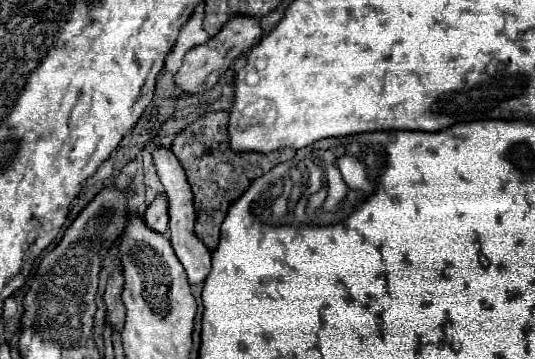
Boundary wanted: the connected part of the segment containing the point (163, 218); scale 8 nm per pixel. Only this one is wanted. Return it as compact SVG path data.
M155 199L153 205L147 209L145 213L145 225L157 233L165 233L167 225L169 225L169 217L167 217L167 201L165 199Z

